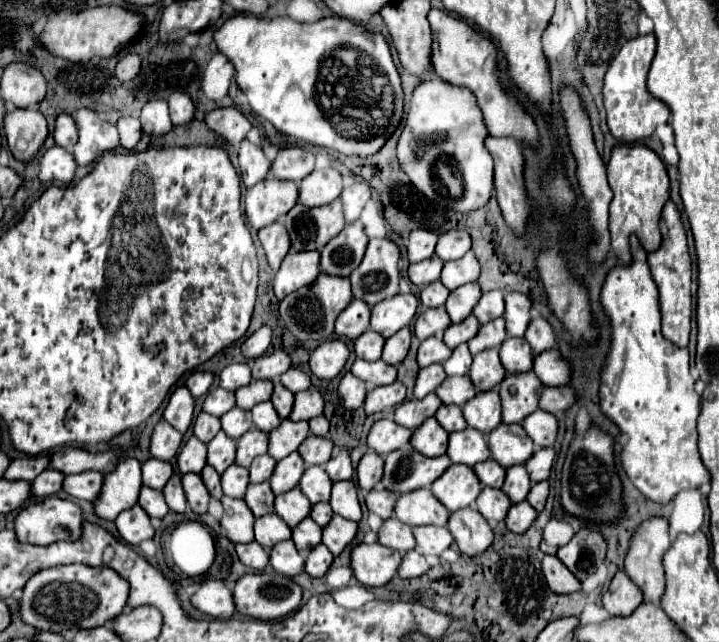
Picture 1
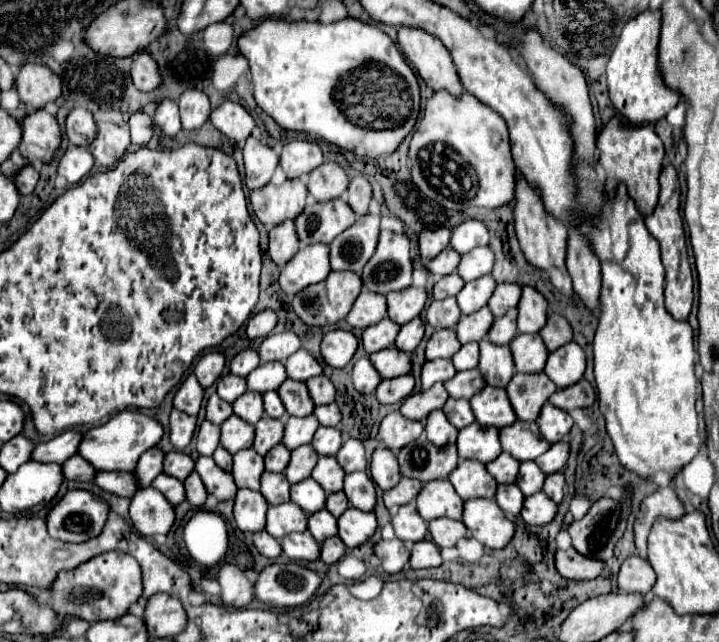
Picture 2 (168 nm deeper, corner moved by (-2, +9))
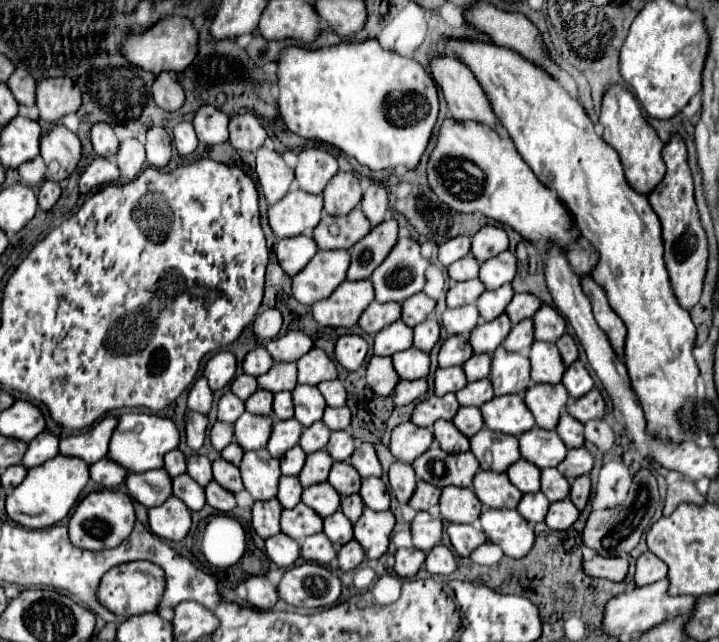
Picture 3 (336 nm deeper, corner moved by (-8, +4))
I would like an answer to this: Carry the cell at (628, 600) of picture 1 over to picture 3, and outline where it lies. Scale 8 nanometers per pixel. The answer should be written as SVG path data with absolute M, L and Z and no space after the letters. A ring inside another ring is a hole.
M647 551L637 559L637 569L635 569L635 585L637 587L657 583L659 579L665 579L665 577L667 577L667 565L653 553Z

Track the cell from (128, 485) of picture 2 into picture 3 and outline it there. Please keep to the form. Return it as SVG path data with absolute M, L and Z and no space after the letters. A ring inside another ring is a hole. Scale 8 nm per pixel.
M153 469L145 473L129 473L125 477L129 497L145 507L157 507L171 495L171 477L165 469Z

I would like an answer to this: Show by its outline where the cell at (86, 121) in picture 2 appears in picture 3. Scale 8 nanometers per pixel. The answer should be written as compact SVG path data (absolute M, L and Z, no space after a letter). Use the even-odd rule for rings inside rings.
M95 123L91 127L91 145L93 145L93 151L101 157L113 157L119 149L119 141L113 133L113 129L107 125L107 123Z

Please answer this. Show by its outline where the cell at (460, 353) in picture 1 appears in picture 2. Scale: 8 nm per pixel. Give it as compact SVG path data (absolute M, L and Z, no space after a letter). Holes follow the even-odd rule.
M477 342L463 344L461 350L455 354L455 358L451 358L451 360L453 360L457 372L477 368L477 364L479 364L479 344Z

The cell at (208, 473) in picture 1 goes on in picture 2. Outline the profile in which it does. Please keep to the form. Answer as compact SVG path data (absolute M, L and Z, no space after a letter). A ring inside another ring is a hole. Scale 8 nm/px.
M219 446L215 452L213 452L213 458L215 458L215 462L223 468L223 470L231 470L231 464L233 464L233 456L223 448L223 446Z

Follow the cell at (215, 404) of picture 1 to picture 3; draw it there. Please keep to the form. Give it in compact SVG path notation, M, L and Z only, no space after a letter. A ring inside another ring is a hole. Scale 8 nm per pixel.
M239 375L233 383L231 383L231 393L237 395L239 399L249 399L253 393L257 391L257 379L251 375Z

